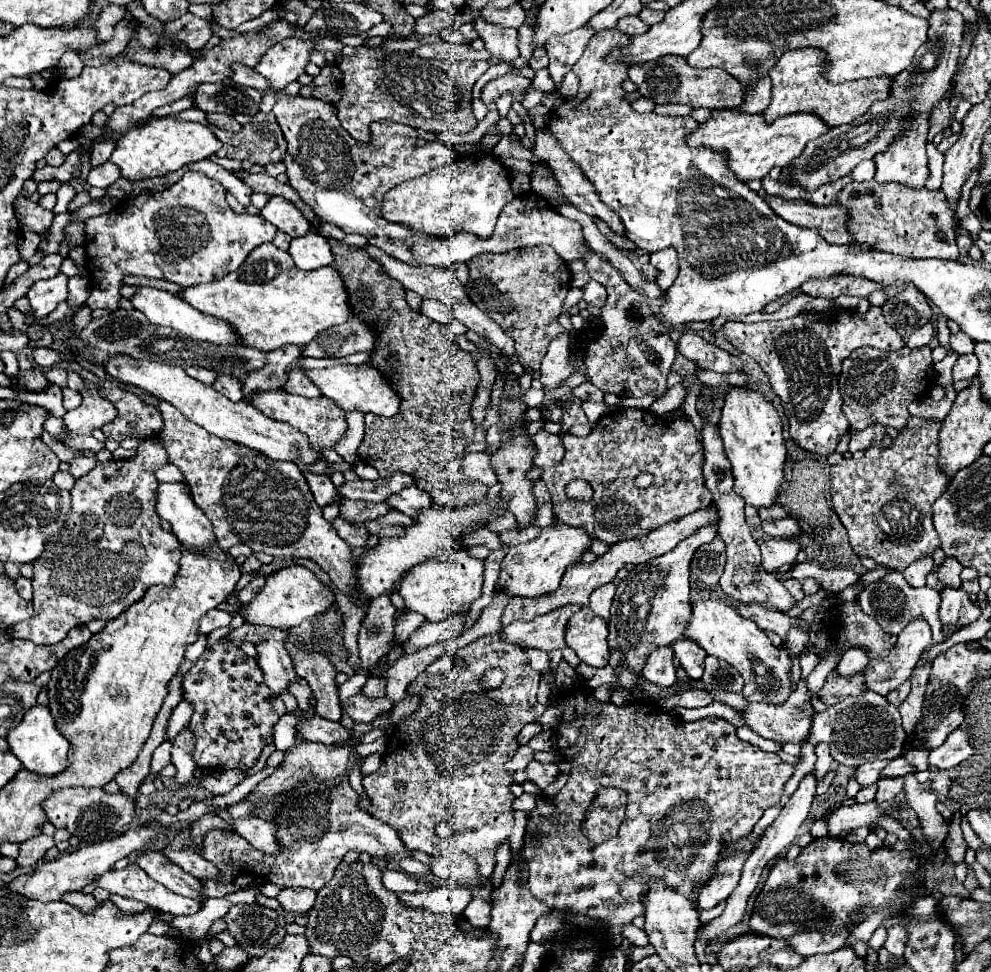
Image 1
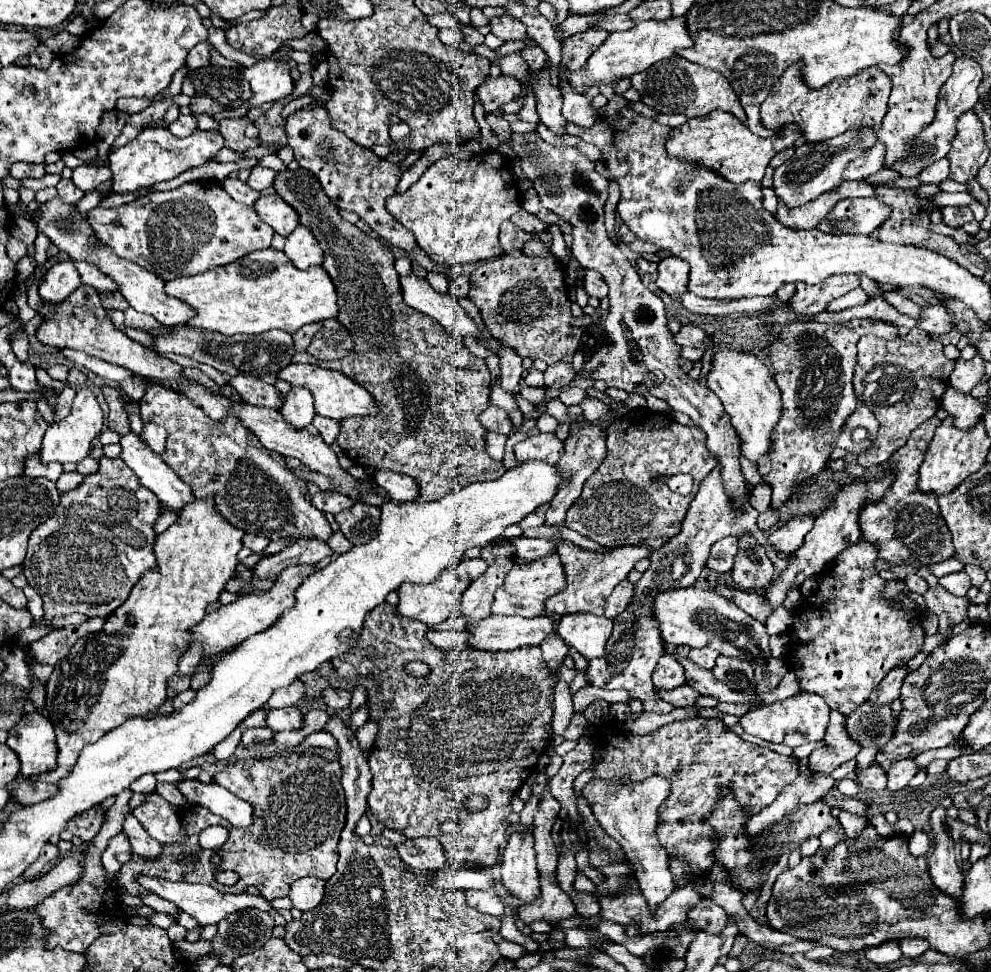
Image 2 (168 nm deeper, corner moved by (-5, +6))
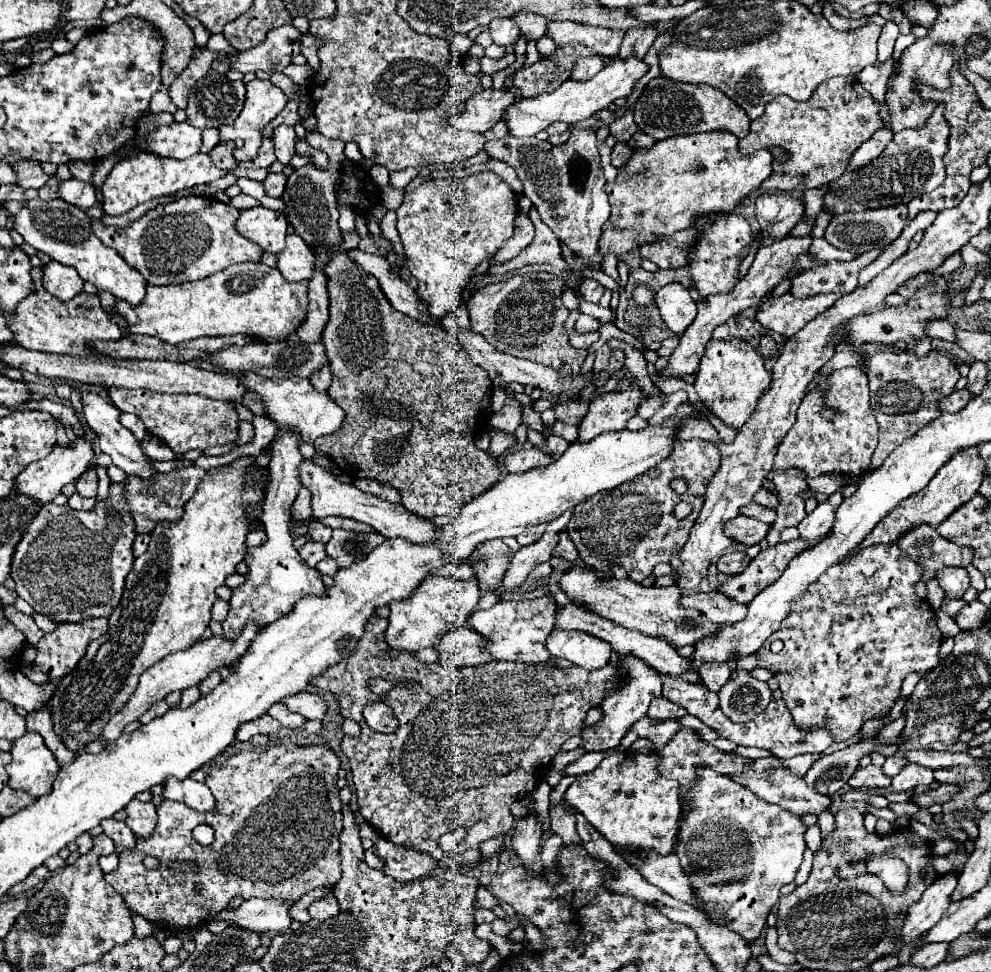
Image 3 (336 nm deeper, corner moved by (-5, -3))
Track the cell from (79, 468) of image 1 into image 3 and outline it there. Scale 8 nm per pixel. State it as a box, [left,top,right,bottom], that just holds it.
[76,468,98,496]

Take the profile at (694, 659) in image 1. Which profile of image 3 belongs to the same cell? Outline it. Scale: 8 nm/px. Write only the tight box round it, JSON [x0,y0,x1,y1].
[698,660,730,692]

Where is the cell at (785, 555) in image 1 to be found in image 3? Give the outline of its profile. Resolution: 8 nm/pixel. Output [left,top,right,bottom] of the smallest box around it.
[798,488,844,542]

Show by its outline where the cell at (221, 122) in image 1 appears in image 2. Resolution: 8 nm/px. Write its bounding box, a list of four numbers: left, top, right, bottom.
[218,119,250,153]

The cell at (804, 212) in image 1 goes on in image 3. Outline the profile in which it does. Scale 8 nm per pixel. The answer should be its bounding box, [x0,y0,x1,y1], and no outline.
[824,204,906,254]

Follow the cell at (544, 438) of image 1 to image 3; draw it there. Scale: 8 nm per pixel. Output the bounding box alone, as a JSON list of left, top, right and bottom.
[504,448,554,474]

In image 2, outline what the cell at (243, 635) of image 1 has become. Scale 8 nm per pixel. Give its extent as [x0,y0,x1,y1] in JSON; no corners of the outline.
[166,675,190,699]

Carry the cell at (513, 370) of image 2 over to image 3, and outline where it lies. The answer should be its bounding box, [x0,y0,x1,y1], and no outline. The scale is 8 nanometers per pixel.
[490,396,522,432]

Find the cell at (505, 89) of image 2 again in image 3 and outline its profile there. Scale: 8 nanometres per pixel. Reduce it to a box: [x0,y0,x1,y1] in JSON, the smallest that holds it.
[450,88,514,132]

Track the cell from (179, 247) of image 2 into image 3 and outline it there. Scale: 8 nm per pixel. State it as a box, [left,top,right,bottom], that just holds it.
[92,196,264,286]

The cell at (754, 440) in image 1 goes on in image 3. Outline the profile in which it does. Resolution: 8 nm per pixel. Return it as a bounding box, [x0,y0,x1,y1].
[696,338,772,430]

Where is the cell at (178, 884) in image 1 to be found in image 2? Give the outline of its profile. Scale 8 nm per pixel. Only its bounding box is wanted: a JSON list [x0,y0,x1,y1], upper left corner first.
[122,815,162,859]

